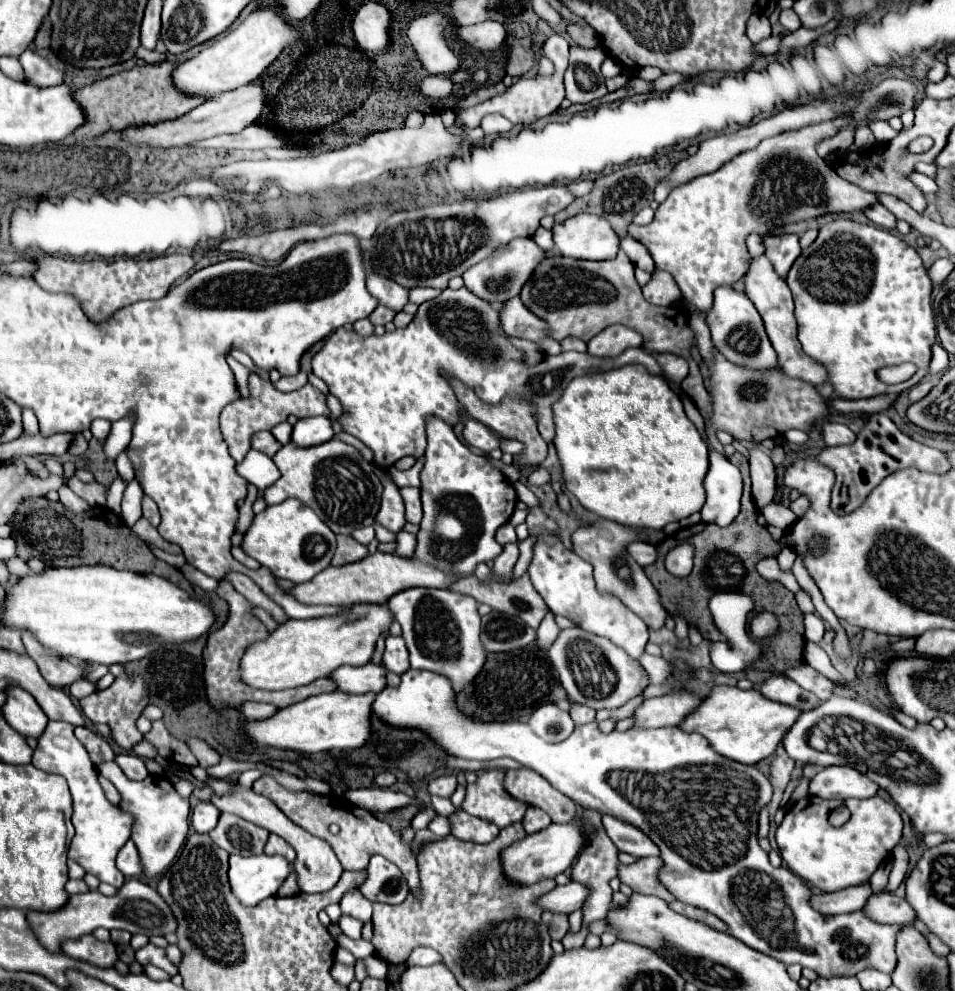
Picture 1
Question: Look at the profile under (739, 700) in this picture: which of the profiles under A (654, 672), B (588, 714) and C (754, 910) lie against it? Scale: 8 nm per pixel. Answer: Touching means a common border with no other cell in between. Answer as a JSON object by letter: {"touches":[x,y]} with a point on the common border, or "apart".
{"A":"apart","B":"apart","C":{"touches":[715,749]}}

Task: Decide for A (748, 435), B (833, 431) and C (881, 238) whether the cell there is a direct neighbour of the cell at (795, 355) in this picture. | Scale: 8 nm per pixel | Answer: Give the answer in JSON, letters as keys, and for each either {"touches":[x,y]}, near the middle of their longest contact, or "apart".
{"A":{"touches":[797,378]},"B":"apart","C":{"touches":[797,335]}}

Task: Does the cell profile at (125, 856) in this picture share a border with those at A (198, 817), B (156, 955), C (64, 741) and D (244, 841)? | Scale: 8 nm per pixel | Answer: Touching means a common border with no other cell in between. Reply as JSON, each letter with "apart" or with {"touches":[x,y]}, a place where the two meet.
{"A":"apart","B":"apart","C":{"touches":[116,858]},"D":"apart"}

